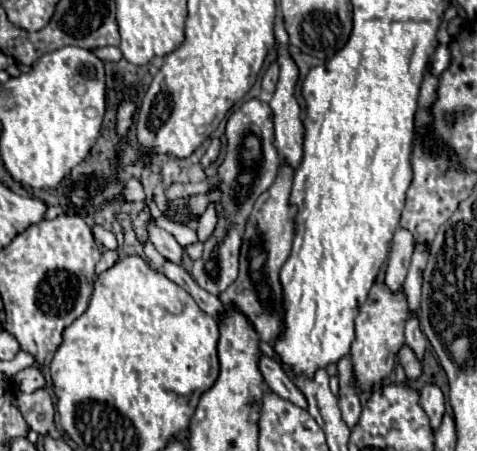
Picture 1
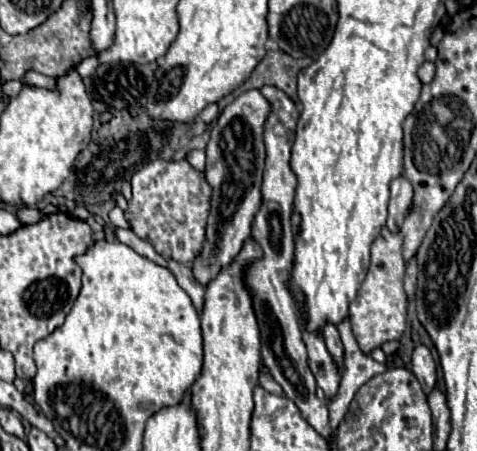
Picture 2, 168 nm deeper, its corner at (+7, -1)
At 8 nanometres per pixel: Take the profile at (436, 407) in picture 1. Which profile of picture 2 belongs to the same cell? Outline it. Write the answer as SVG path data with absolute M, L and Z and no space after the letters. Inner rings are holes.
M425 345L415 347L411 355L411 369L419 379L423 391L429 395L429 391L435 387L435 361L431 357L431 351Z

